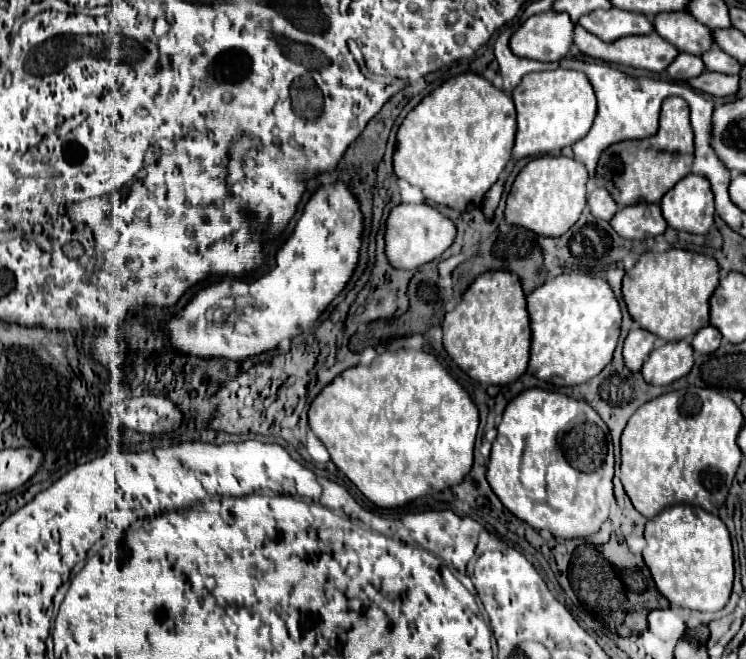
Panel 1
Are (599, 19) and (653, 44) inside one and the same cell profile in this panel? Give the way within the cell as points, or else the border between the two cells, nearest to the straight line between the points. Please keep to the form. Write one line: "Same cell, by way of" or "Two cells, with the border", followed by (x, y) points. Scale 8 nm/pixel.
Two cells, with the border (578, 23), (582, 28), (601, 38), (604, 42), (615, 42), (626, 36), (646, 35), (655, 32)

